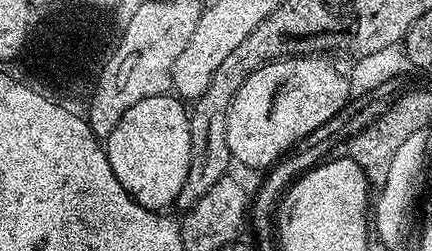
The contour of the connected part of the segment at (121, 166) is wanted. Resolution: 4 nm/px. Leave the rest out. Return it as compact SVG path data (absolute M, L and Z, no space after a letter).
M171 93L150 96L140 100L125 112L118 120L117 127L106 139L106 149L110 168L114 168L114 176L118 176L118 184L126 188L126 192L138 204L148 210L163 211L164 206L172 206L178 192L182 192L182 184L186 184L186 172L190 168L190 117L184 110L185 103Z

